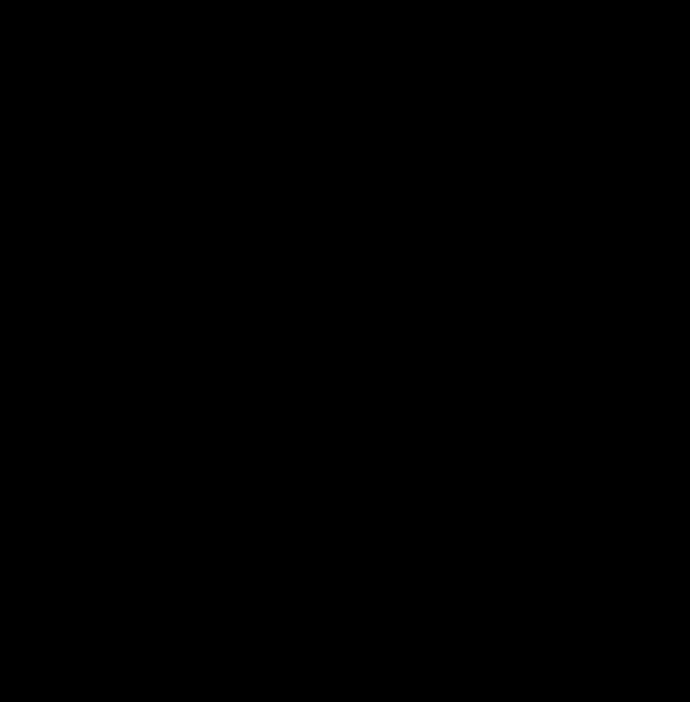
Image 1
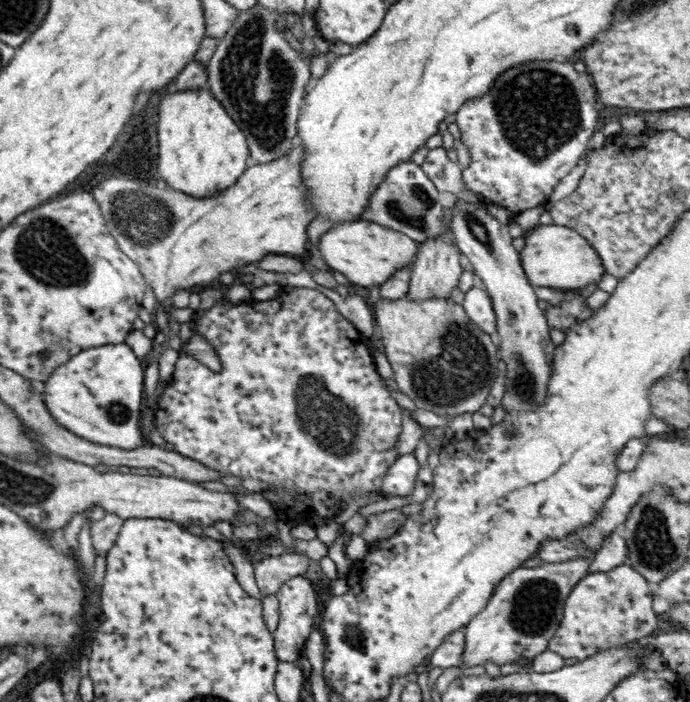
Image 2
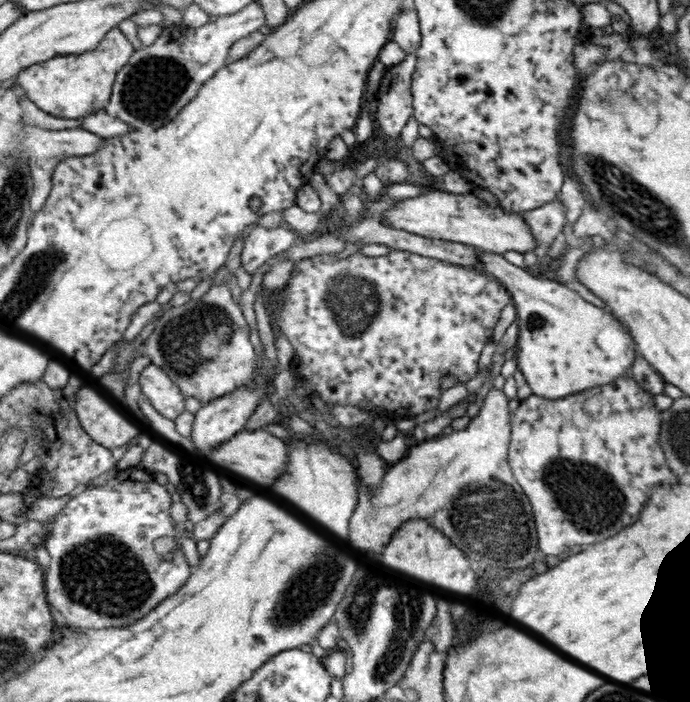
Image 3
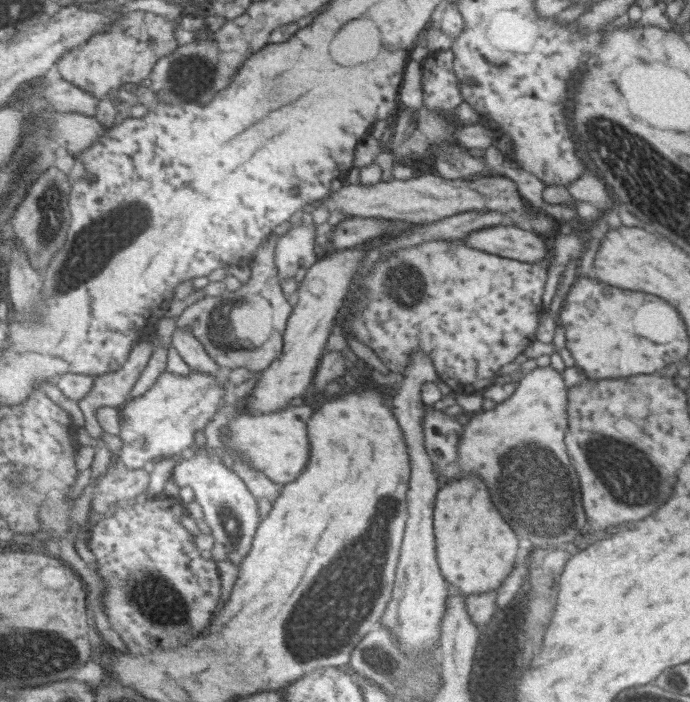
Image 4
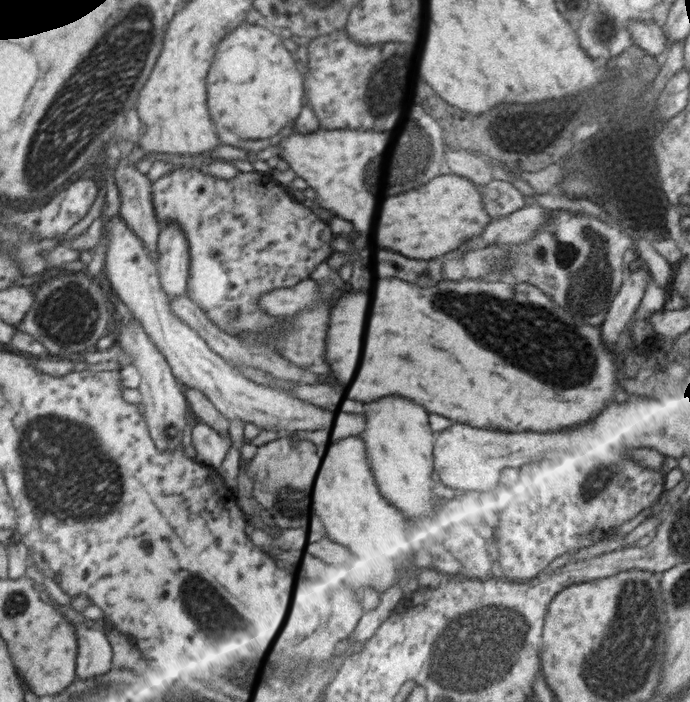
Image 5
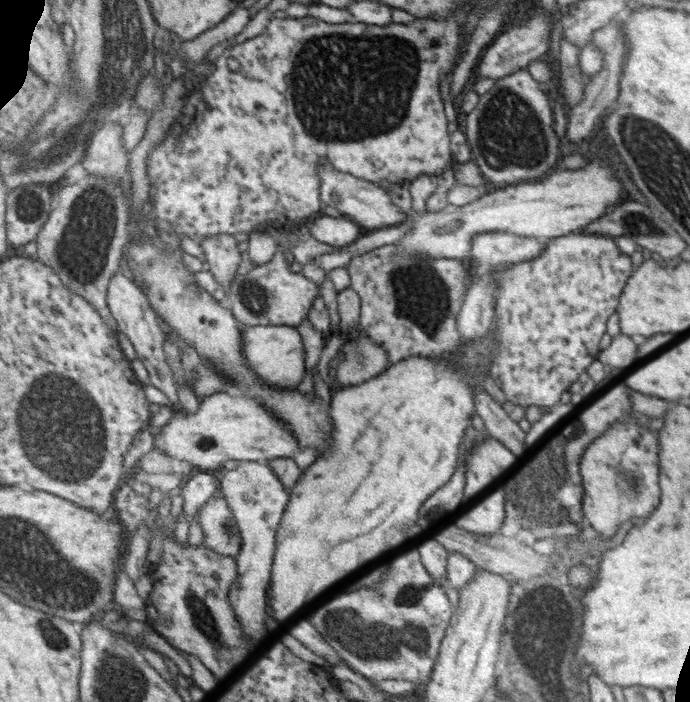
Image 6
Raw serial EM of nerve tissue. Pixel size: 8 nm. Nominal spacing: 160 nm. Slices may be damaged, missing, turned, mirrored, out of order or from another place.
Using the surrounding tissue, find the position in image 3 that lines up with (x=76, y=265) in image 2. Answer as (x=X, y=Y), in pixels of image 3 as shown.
(x=562, y=481)

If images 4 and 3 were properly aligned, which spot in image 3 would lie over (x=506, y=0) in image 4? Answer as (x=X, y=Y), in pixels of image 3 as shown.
(x=476, y=11)

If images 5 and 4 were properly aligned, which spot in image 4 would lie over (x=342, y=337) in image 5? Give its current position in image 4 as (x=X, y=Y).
(x=377, y=389)

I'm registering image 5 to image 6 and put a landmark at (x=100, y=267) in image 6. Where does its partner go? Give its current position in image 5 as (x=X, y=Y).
(x=307, y=648)

